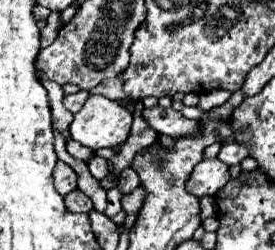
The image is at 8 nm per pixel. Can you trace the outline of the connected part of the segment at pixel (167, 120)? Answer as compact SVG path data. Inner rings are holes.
M143 107L141 109L141 117L145 119L145 123L155 129L157 133L163 133L163 135L195 135L201 131L201 125L193 119L185 119L179 111L175 111L173 107L169 109L163 109L163 107Z

